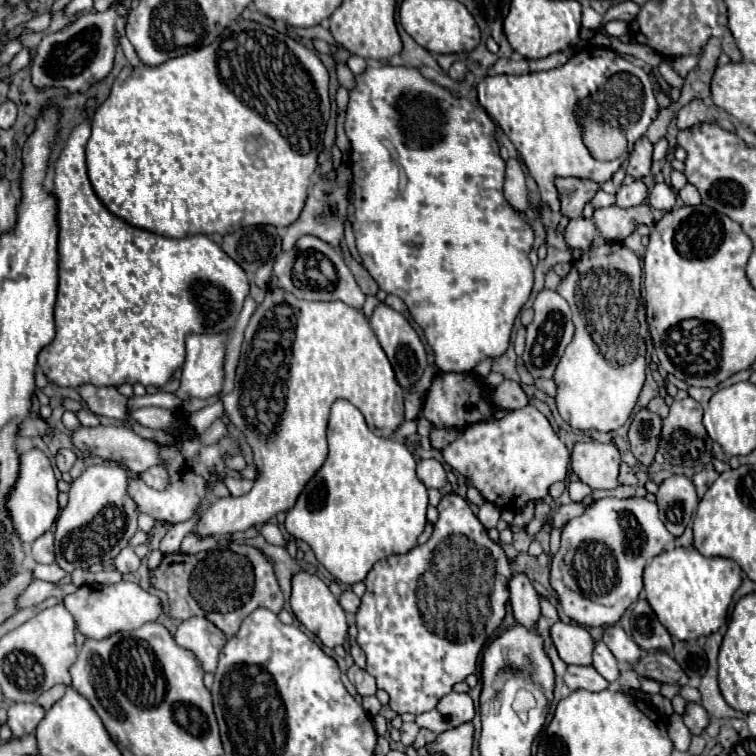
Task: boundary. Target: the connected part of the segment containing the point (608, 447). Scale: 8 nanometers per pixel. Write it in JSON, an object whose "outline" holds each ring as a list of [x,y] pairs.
{"outline":[[[580,441],[570,451],[572,471],[592,489],[616,489],[620,453],[612,443]]]}

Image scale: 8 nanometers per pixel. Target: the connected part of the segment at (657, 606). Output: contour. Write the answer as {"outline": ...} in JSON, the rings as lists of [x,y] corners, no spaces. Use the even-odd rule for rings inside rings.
{"outline":[[[676,547],[656,555],[644,569],[644,589],[650,607],[668,633],[692,641],[718,631],[728,617],[734,591],[742,583],[742,569],[726,557],[704,557],[694,547]]]}

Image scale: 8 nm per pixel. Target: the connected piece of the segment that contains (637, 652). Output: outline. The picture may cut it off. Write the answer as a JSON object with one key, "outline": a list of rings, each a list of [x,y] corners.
{"outline":[[[610,625],[604,629],[604,639],[602,639],[612,655],[620,663],[636,663],[642,657],[642,649],[626,635],[626,631],[620,625]]]}

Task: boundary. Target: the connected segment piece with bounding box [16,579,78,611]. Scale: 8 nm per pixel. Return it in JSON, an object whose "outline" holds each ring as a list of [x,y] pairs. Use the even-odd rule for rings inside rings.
{"outline":[[[32,581],[26,589],[24,589],[24,593],[18,597],[18,601],[16,601],[16,609],[20,611],[20,609],[26,609],[26,607],[32,607],[32,605],[38,605],[38,603],[42,603],[44,599],[48,599],[48,597],[58,597],[58,599],[64,599],[68,593],[74,593],[78,587],[76,585],[72,585],[72,583],[68,583],[68,585],[64,585],[64,583],[48,583],[48,581]]]}

